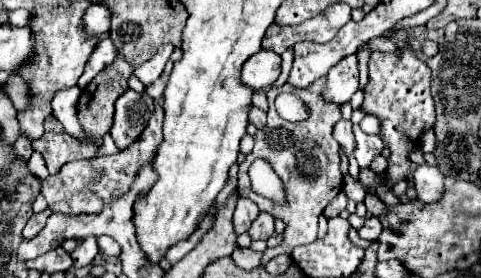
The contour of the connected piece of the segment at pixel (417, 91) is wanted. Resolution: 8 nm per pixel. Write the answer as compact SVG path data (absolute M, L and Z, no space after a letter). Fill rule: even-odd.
M404 48L400 54L390 52L374 52L370 56L370 80L364 88L362 110L380 120L380 138L386 142L390 150L388 158L388 180L380 180L370 168L360 170L360 182L368 188L368 192L376 192L376 186L384 184L392 188L398 180L406 180L410 172L408 154L416 148L418 136L424 130L434 128L434 100L430 96L430 70L426 62L418 60L410 48Z

